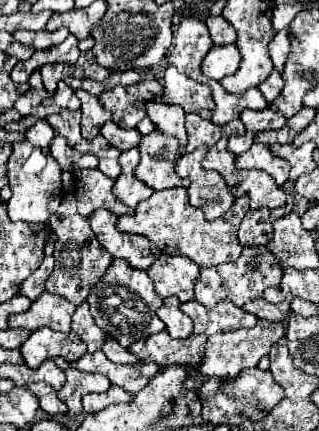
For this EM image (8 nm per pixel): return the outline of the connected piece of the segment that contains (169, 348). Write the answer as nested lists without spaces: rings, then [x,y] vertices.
[[[166,330],[148,336],[128,350],[134,352],[142,362],[156,362],[158,366],[170,364],[198,364],[206,346],[206,336],[192,334],[186,340],[174,340]]]

